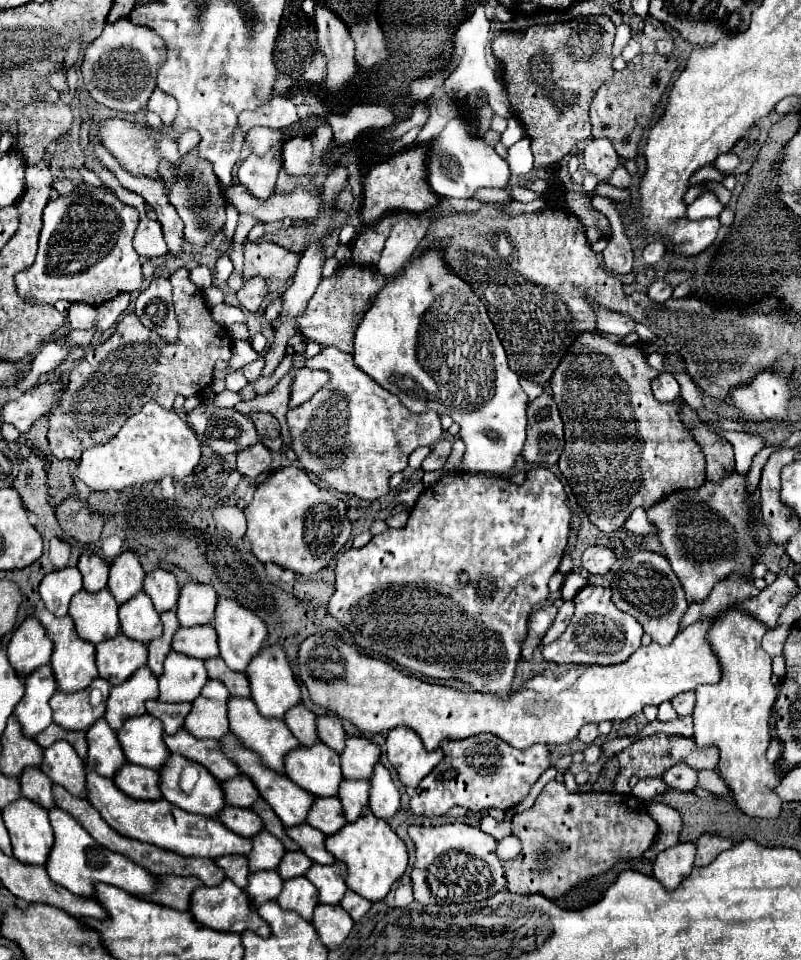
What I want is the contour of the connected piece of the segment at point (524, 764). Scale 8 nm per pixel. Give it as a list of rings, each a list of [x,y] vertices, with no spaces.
[[[489,733],[469,737],[467,741],[445,741],[441,749],[445,753],[443,761],[419,783],[417,793],[411,799],[411,811],[415,815],[439,817],[455,805],[469,811],[485,811],[491,807],[503,811],[511,809],[529,795],[539,775],[551,767],[547,745],[533,745],[521,751]]]

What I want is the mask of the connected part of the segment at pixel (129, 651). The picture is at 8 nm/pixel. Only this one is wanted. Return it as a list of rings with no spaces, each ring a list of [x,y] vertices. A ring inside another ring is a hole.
[[[119,633],[97,645],[99,677],[109,685],[121,685],[139,667],[147,663],[147,645]]]

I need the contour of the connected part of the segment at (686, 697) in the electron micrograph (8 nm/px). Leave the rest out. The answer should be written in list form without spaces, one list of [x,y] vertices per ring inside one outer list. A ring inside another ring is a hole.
[[[679,693],[675,699],[671,699],[671,705],[681,717],[691,715],[693,705],[695,705],[695,693]]]

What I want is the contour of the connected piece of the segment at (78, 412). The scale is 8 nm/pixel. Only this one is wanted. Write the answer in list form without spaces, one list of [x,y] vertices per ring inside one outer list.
[[[179,267],[169,279],[181,329],[179,339],[175,343],[163,343],[155,331],[143,331],[135,313],[123,313],[115,333],[89,351],[71,371],[69,385],[49,415],[47,437],[51,453],[57,459],[77,461],[85,449],[107,443],[147,401],[157,401],[161,407],[173,409],[177,395],[197,395],[211,385],[215,361],[231,359],[231,335],[211,319],[211,311],[203,303],[203,291],[193,285],[189,271]]]

